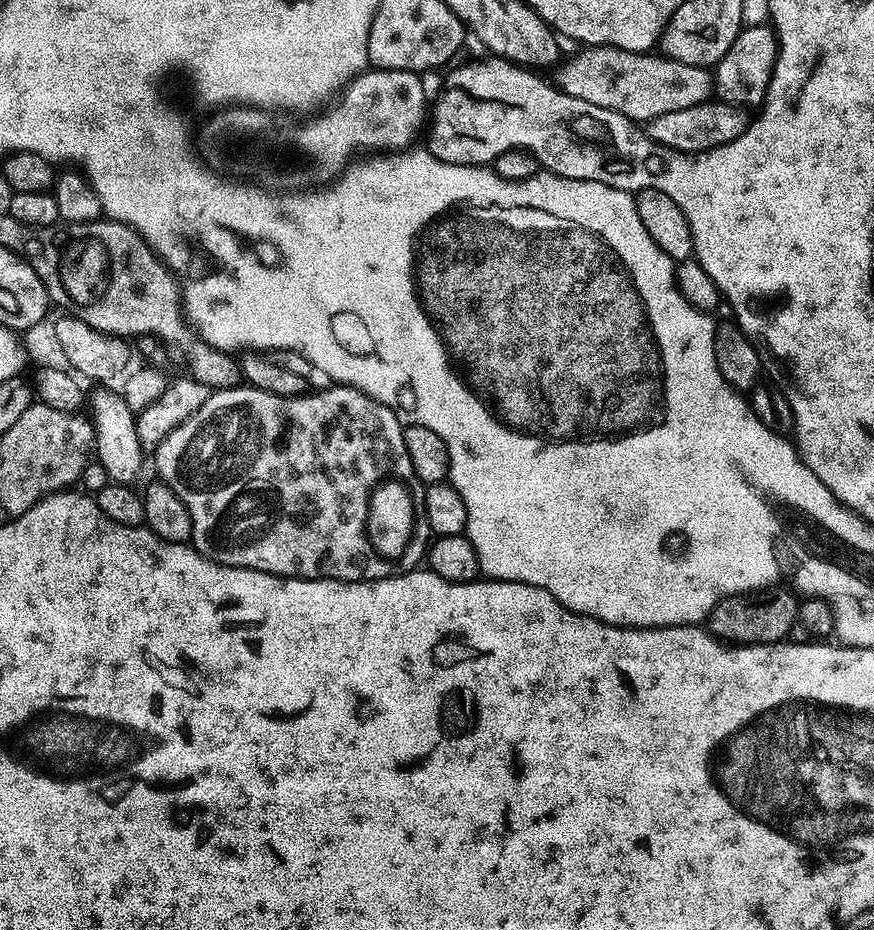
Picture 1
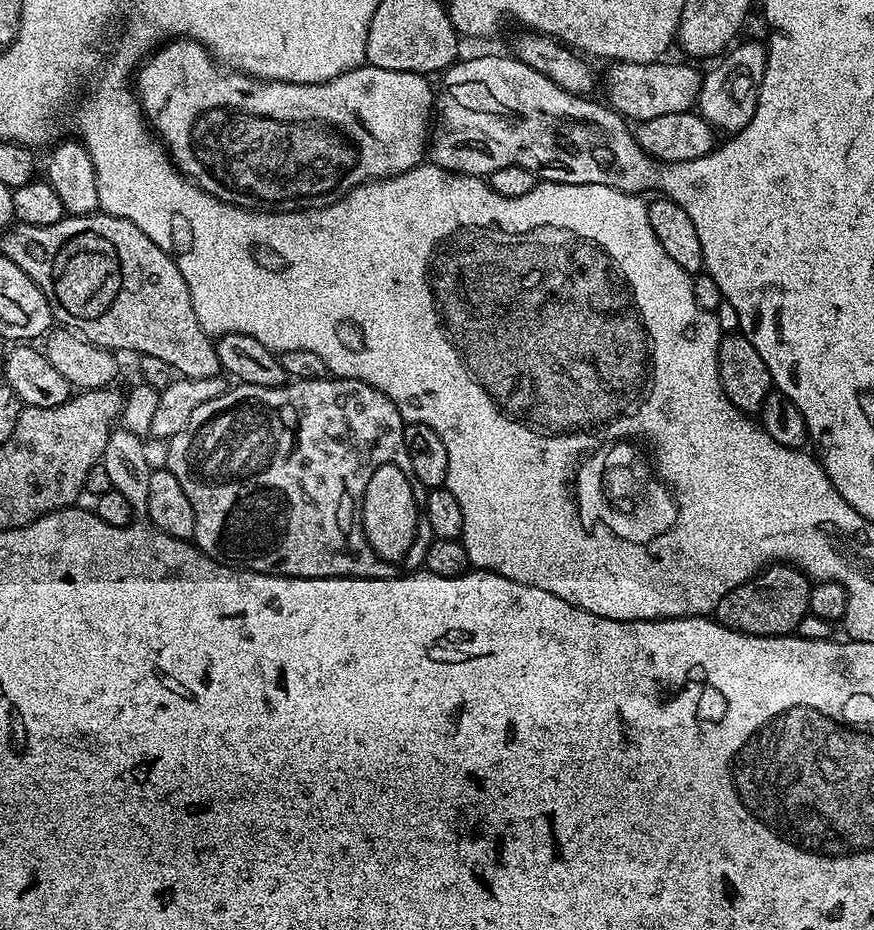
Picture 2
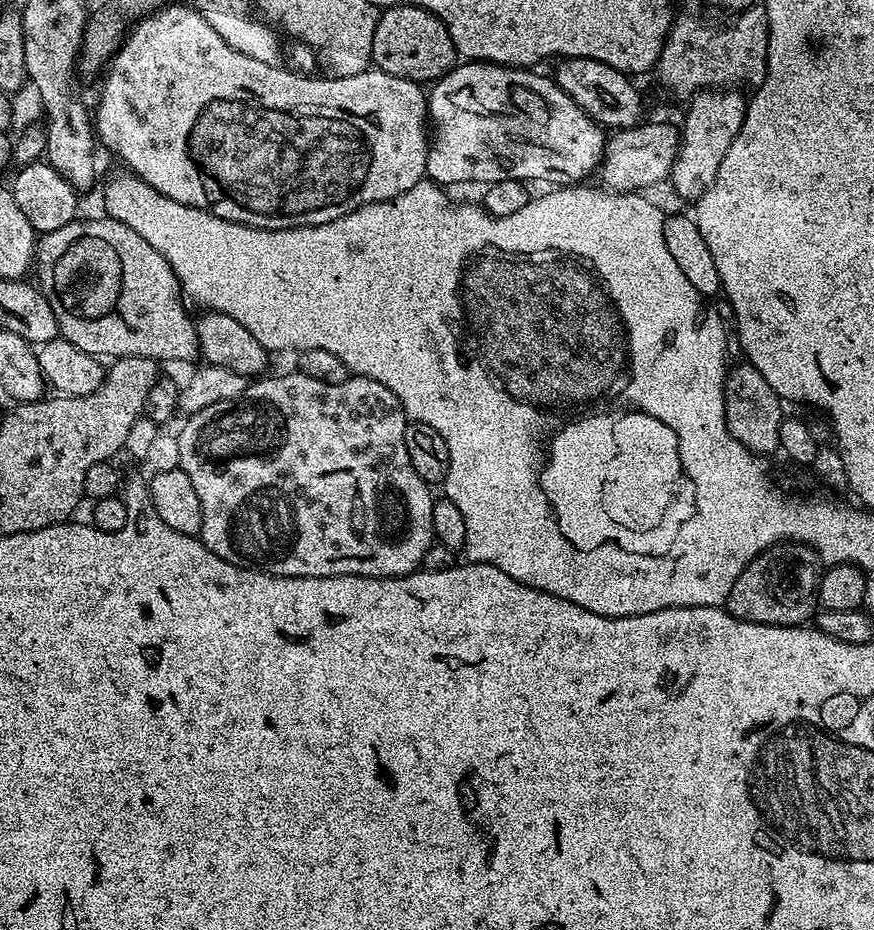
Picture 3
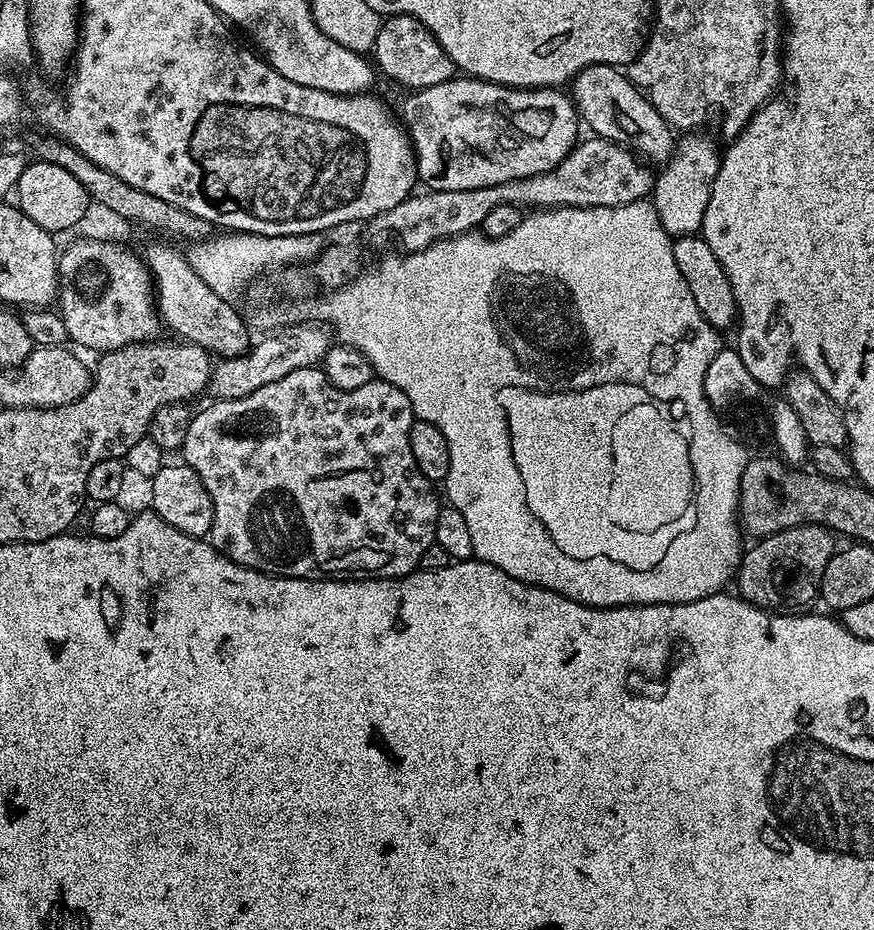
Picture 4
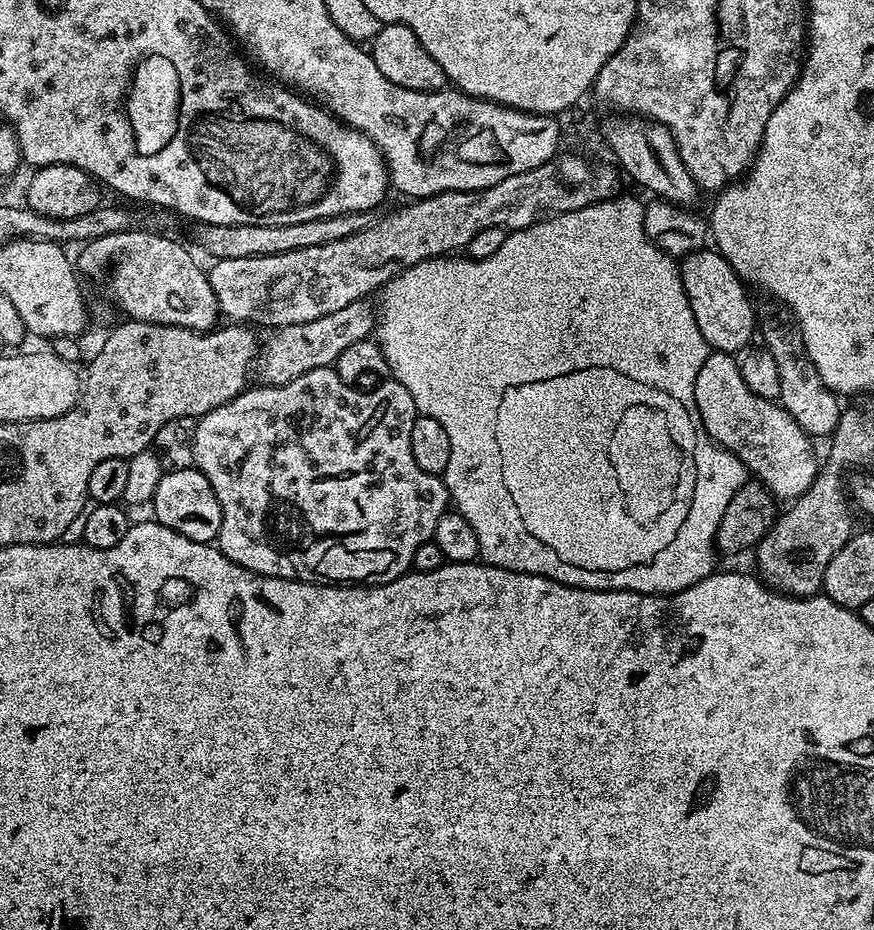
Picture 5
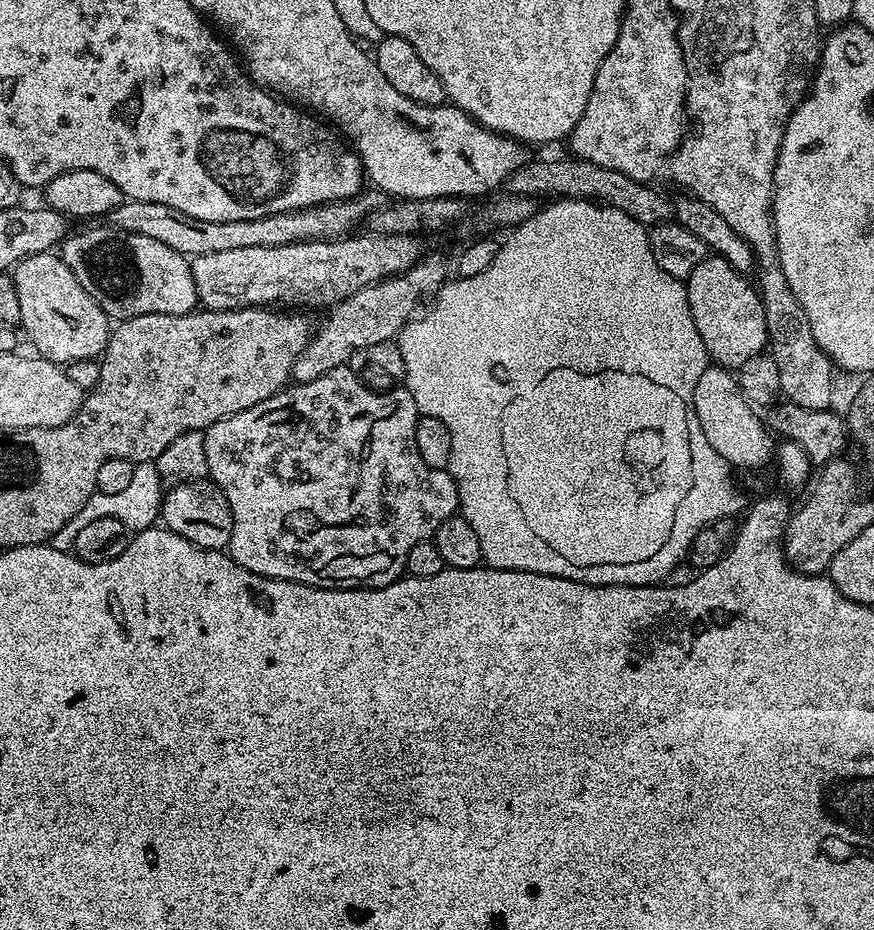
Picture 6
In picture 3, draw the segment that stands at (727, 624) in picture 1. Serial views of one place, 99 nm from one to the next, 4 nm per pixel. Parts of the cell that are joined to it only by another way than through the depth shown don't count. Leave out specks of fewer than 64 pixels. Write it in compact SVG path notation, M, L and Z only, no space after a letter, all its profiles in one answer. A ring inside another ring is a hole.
M781 542L758 554L738 574L738 582L730 590L726 611L736 620L766 626L804 626L813 619L818 608L816 591L820 585L822 564L809 544Z

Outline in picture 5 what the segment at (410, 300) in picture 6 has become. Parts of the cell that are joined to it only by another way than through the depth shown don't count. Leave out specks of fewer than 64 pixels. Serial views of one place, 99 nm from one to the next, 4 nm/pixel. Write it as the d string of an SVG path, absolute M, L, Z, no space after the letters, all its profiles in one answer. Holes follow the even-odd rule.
M367 299L350 302L350 306L342 306L342 310L326 314L326 318L314 318L314 322L275 329L265 344L263 341L258 352L259 383L264 386L282 386L286 382L294 382L294 378L302 378L302 374L310 374L310 370L333 367L342 350L373 335L378 316L373 305L371 308L368 303Z

